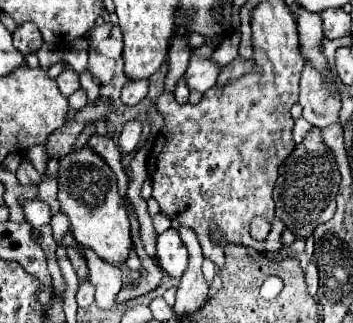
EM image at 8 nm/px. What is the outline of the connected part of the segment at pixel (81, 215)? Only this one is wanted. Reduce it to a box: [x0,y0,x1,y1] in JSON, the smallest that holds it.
[58,147,132,265]

